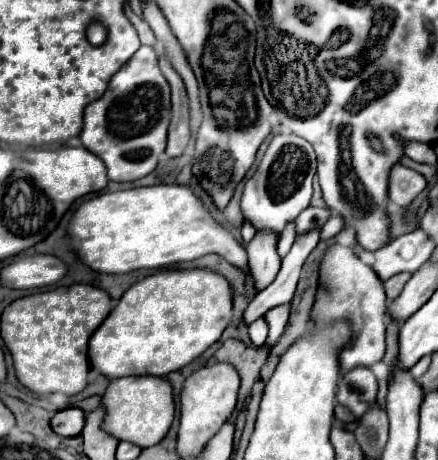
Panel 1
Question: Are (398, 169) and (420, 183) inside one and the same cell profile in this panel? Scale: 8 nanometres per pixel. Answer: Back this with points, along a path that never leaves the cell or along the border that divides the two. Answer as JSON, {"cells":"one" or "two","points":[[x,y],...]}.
{"cells":"one","points":[[410,174]]}

